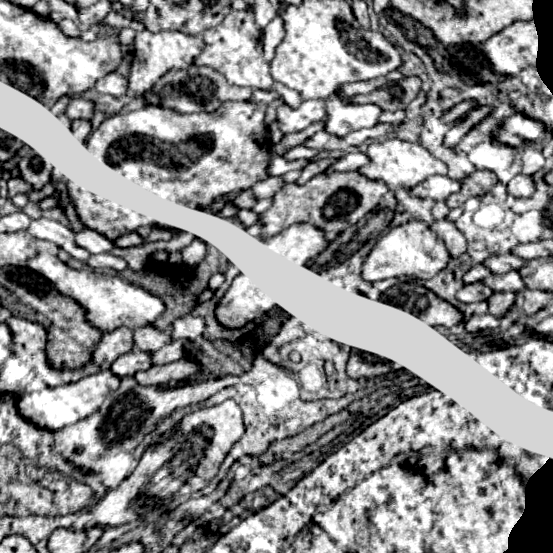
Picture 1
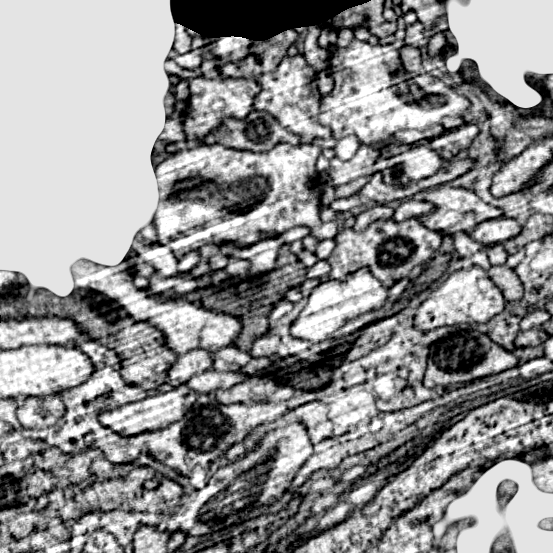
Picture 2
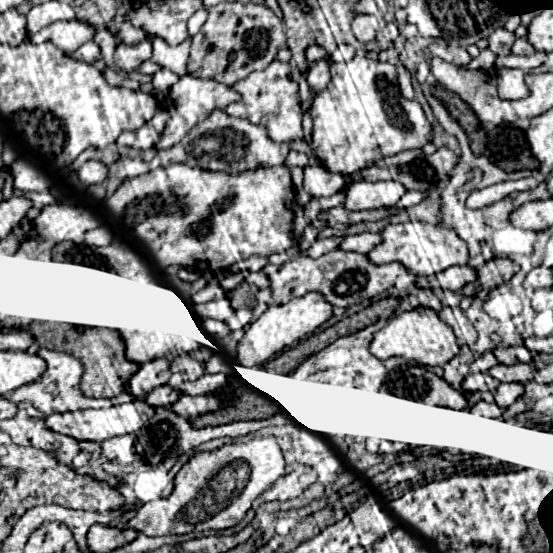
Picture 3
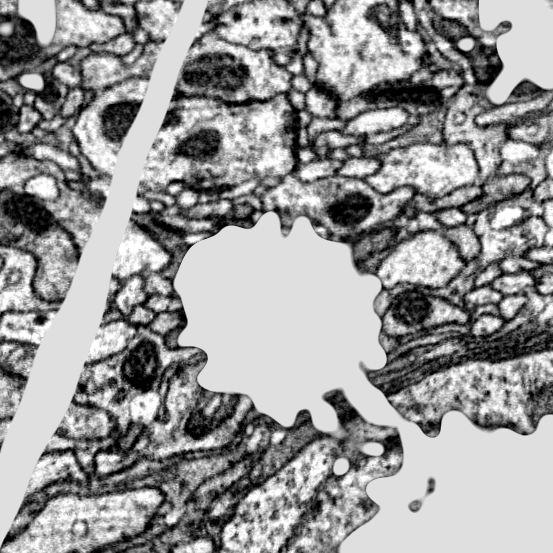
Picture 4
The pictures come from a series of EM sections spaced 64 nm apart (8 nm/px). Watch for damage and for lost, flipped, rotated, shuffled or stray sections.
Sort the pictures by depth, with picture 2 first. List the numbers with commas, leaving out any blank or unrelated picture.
2, 1, 3, 4

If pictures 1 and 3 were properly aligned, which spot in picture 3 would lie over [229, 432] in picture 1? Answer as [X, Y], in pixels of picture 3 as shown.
[262, 472]

